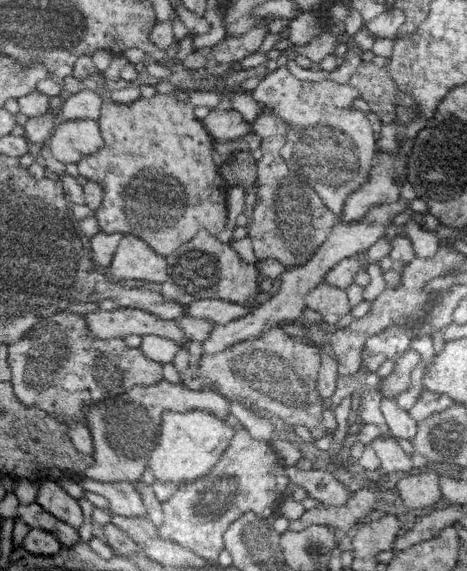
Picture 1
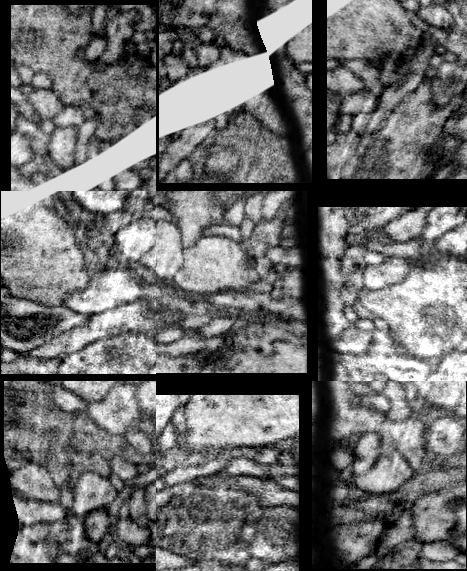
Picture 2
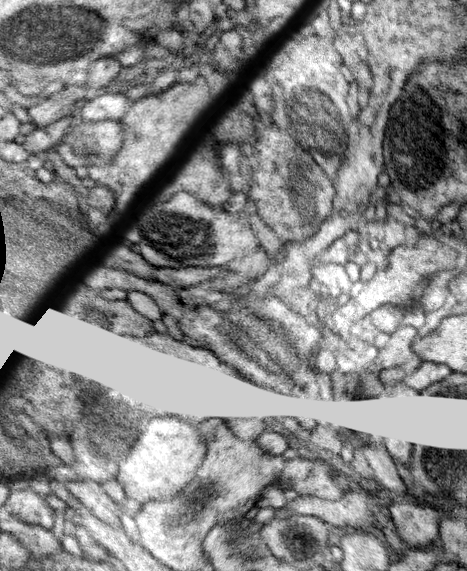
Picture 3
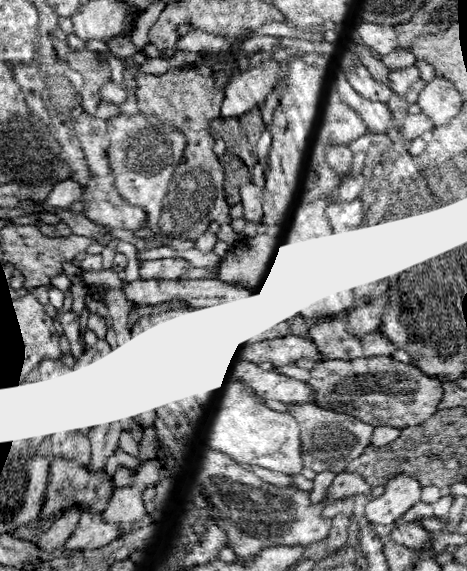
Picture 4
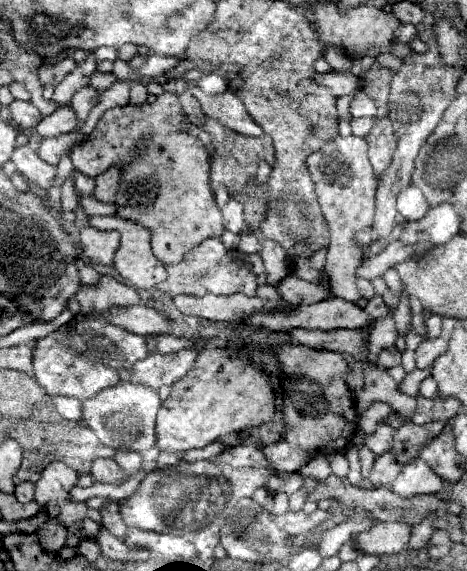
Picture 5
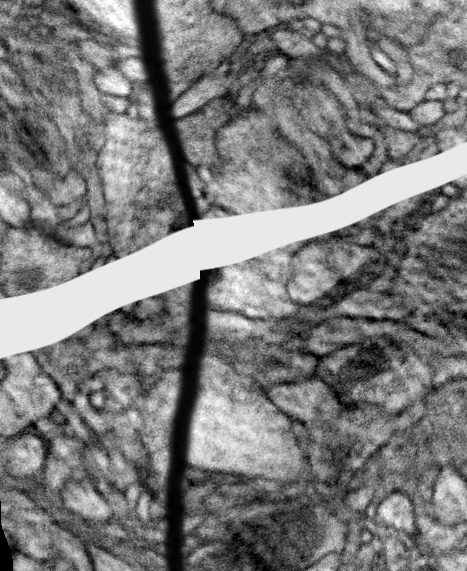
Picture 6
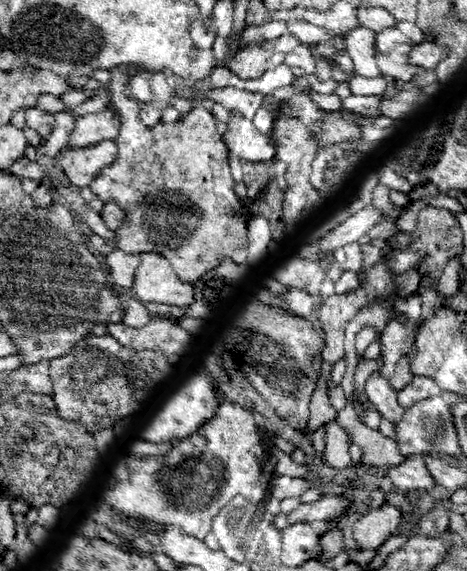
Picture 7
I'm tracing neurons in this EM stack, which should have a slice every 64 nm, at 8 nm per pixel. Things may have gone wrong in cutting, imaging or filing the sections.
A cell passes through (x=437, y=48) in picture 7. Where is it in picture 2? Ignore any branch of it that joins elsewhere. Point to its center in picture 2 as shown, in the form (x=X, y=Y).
(x=436, y=15)

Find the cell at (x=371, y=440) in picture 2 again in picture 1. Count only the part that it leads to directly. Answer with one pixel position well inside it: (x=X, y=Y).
(x=444, y=439)

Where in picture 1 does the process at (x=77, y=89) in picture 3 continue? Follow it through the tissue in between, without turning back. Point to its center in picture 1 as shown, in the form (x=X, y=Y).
(x=47, y=86)

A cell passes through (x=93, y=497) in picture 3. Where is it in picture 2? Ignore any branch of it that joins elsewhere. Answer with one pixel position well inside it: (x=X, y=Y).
(x=120, y=468)

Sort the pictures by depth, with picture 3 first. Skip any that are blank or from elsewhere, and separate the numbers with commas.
3, 1, 7, 4, 5, 6, 2

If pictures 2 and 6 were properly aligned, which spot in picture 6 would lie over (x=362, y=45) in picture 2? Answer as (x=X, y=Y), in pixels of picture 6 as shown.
(x=121, y=29)

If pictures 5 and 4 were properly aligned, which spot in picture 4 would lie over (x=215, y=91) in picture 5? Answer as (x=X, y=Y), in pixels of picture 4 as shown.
(x=257, y=66)

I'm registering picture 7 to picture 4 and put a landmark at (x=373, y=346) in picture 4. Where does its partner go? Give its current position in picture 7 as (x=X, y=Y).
(x=119, y=327)

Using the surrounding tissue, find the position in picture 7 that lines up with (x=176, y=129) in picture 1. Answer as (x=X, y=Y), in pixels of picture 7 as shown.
(x=202, y=149)

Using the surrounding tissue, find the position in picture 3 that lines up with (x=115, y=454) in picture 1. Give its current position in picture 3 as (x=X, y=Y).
(x=90, y=454)

